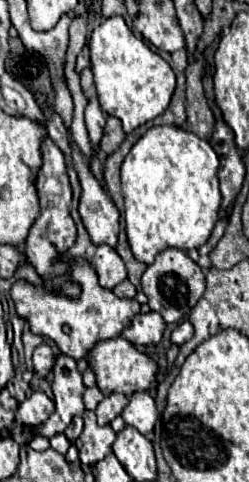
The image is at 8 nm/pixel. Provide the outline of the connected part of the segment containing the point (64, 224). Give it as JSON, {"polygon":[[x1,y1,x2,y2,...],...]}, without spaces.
{"polygon":[[50,137,42,139,40,151,42,151,42,169,36,179,36,189,38,189,38,197,40,197,40,217,32,225,30,235,26,239,26,259,42,275,42,279,50,279,50,285,54,285,56,289,62,289,62,293,70,293,70,297,78,297,78,285,66,281,66,277,54,277,54,267,52,267,56,255,64,253,76,241,76,225,70,217,72,189,68,183,66,161,64,161,62,151,52,143]]}

